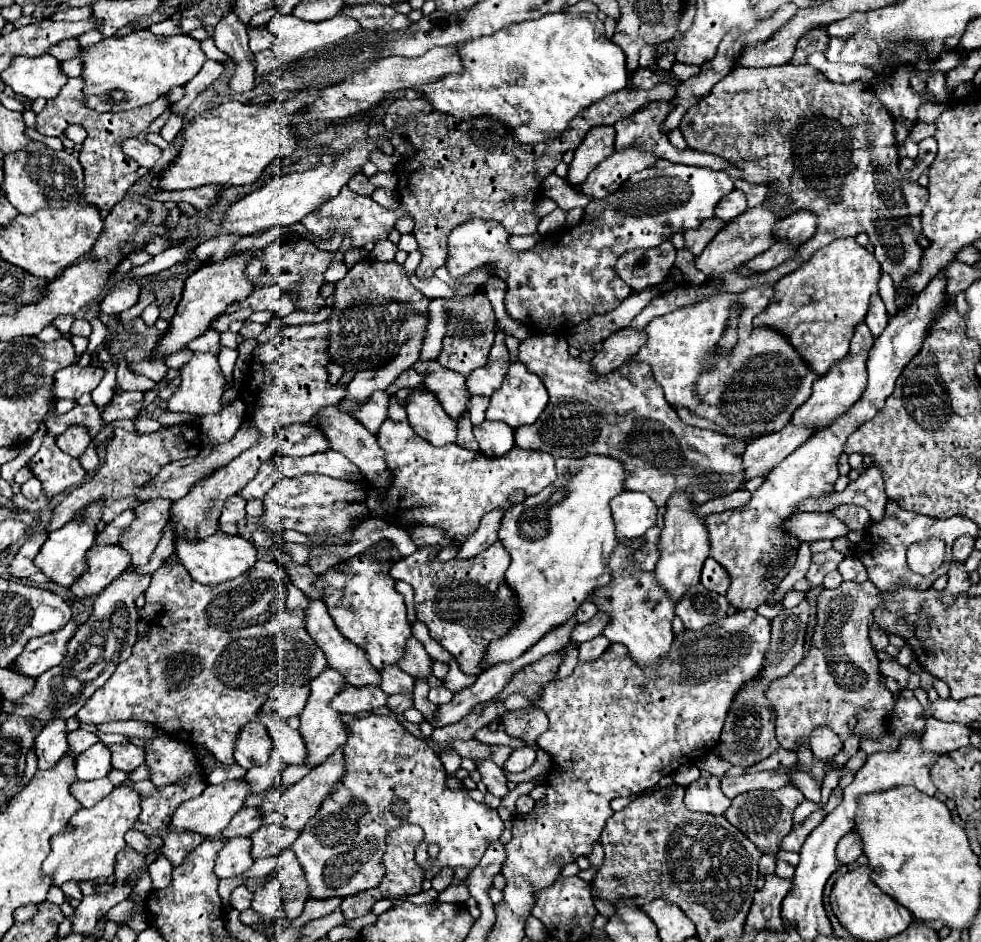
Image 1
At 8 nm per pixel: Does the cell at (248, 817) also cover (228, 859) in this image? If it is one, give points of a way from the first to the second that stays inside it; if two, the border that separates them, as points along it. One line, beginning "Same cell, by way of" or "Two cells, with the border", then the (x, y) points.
Two cells, with the border (227, 839), (233, 839), (239, 836), (252, 837)

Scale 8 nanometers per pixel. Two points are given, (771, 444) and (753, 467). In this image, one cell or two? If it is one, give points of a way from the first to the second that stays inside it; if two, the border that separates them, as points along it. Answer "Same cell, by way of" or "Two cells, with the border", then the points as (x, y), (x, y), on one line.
Same cell, by way of (770, 457)

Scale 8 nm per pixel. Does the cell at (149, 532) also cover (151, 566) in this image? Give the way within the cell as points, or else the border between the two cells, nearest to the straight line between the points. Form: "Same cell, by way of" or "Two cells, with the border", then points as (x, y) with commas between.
Two cells, with the border (133, 568), (145, 565), (150, 561), (153, 552), (155, 552), (163, 537), (165, 526), (169, 522)

